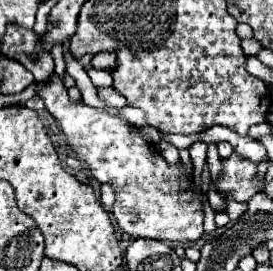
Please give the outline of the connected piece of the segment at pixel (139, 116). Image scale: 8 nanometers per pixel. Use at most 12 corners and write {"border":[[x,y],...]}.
{"border":[[134,107],[120,109],[122,117],[134,125],[146,125],[146,113]]}

